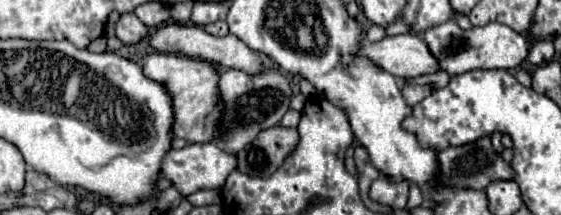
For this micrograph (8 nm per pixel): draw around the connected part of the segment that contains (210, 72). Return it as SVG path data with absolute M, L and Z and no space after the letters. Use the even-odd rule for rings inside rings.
M149 54L141 60L143 74L159 82L171 96L173 134L189 142L213 142L217 136L217 120L221 116L221 100L217 100L217 70L213 64L193 60L179 54Z

